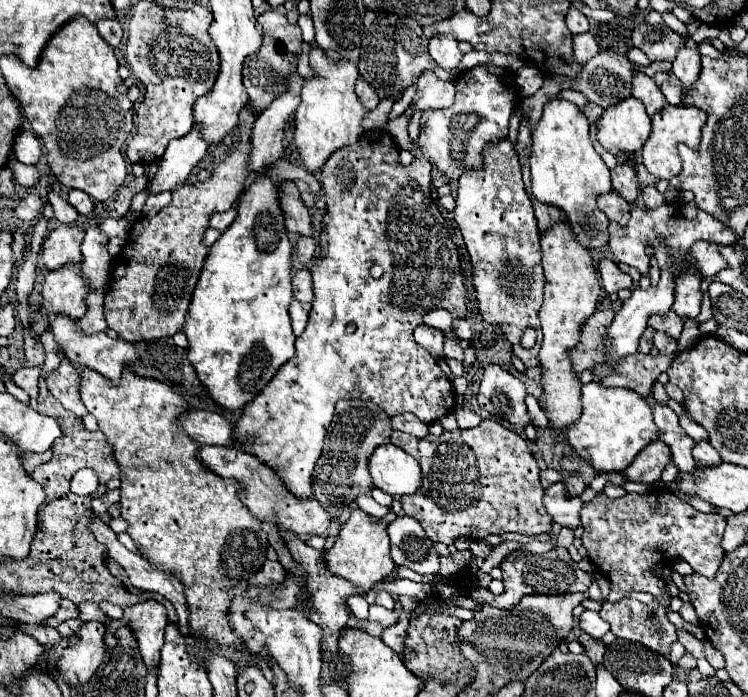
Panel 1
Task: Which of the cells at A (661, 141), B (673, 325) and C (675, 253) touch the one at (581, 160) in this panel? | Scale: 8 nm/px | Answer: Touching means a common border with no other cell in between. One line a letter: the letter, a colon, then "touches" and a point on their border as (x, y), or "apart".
A: apart
B: apart
C: touches (608, 234)

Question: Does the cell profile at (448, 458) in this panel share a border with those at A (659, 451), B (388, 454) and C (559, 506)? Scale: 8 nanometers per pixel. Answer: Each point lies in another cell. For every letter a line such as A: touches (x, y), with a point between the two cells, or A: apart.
A: apart
B: touches (416, 460)
C: touches (546, 509)

